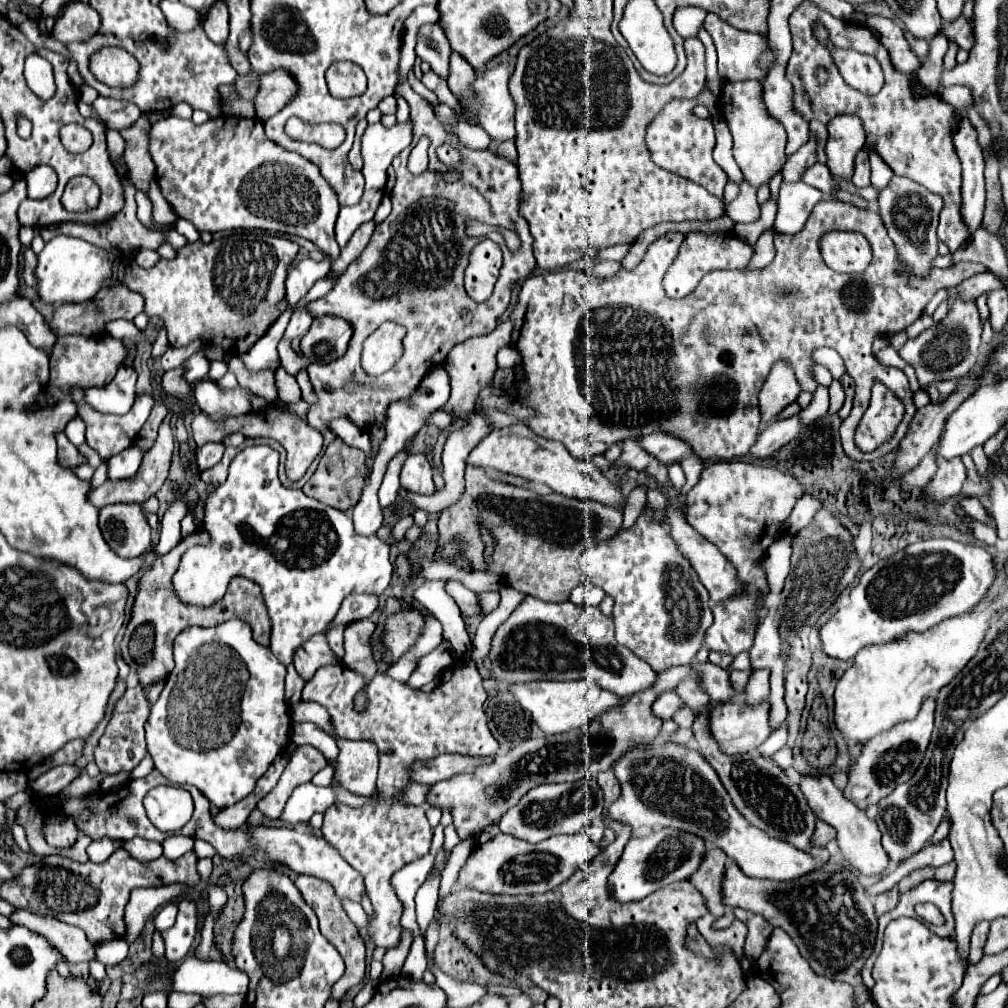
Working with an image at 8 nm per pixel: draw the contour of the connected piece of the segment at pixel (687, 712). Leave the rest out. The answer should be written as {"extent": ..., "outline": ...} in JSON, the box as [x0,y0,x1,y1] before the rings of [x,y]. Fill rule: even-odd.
{"extent":[672,708,694,728],"outline":[[[682,708],[682,710],[678,710],[676,714],[674,714],[674,718],[672,718],[678,726],[682,726],[682,728],[690,728],[692,726],[692,722],[694,722],[694,712],[690,710],[690,708]]]}

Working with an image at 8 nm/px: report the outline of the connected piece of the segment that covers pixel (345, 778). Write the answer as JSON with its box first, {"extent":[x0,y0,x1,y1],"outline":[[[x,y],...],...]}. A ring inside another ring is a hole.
{"extent":[334,738,378,796],"outline":[[[336,738],[340,748],[338,762],[334,766],[336,780],[358,796],[376,794],[378,778],[378,750],[372,742],[350,742]]]}

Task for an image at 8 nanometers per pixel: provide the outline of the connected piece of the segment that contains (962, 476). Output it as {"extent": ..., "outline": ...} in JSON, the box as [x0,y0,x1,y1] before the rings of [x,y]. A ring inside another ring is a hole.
{"extent":[926,458,966,502],"outline":[[[954,458],[954,462],[936,462],[938,472],[928,482],[926,492],[934,502],[942,502],[948,496],[954,496],[962,490],[962,484],[966,482],[966,468],[960,458]]]}

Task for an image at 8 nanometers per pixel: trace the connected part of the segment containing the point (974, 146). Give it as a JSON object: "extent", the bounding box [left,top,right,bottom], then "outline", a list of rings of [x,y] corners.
{"extent":[954,116,986,234],"outline":[[[964,116],[954,134],[954,148],[962,162],[962,220],[970,234],[982,226],[986,188],[984,188],[984,156],[978,134]]]}

